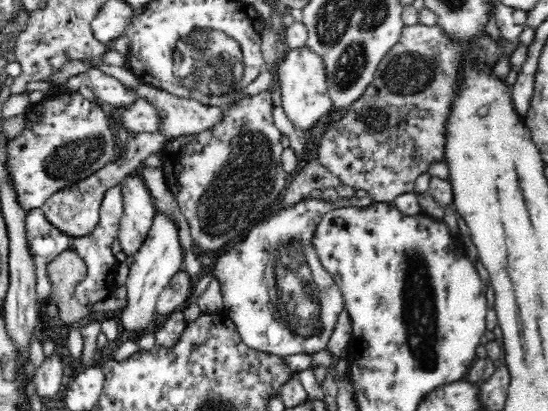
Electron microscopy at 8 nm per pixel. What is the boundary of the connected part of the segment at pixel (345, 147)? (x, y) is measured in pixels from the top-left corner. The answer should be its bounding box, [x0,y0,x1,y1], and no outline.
[317,22,518,204]

